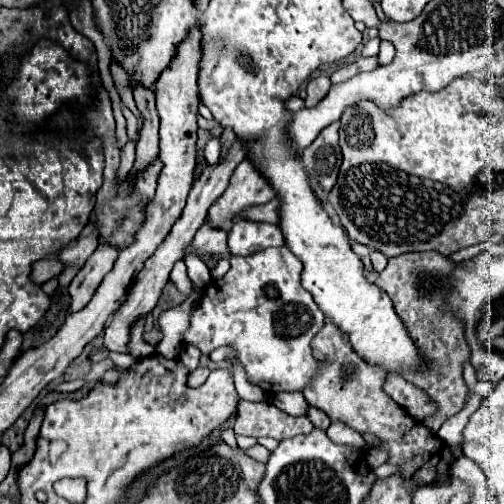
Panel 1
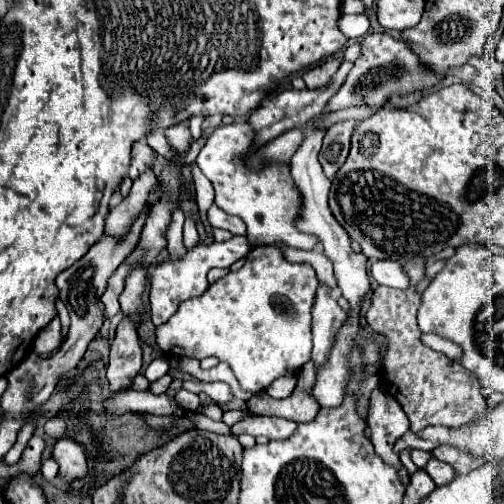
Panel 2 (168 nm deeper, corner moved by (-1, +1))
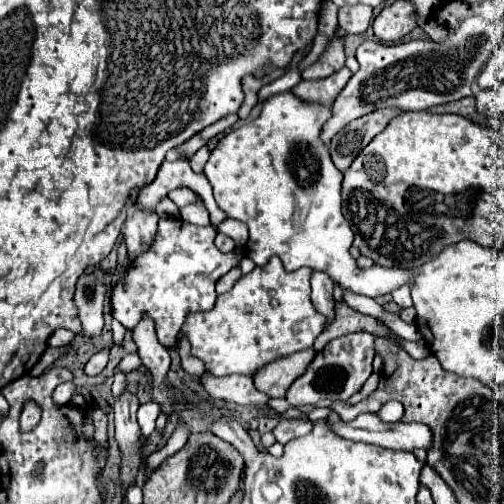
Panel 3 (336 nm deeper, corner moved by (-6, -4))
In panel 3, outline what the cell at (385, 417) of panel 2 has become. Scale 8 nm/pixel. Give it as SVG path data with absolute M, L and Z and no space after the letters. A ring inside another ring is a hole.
M390 400L386 402L380 410L378 410L378 416L384 420L384 422L400 422L404 414L404 406L398 402L398 400Z

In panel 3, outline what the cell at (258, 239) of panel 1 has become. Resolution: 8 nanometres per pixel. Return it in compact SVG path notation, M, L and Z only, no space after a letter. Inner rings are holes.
M162 218L150 248L134 262L128 258L128 270L110 288L110 314L114 320L132 330L146 312L154 320L158 342L166 348L174 348L186 316L190 312L212 310L216 302L216 280L240 264L234 252L224 254L216 248L215 235L217 230L210 224L194 226L182 218Z

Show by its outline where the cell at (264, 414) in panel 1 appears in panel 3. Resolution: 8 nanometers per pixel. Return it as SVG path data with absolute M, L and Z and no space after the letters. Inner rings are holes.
M278 422L278 426L274 428L274 436L280 444L286 444L292 438L310 434L310 428L312 428L310 422Z

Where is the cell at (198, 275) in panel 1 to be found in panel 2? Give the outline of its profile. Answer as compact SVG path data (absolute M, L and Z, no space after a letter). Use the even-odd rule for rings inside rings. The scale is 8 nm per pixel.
M187 217L185 221L185 231L183 231L183 243L187 249L193 249L197 243L199 243L199 233L195 229L195 221Z

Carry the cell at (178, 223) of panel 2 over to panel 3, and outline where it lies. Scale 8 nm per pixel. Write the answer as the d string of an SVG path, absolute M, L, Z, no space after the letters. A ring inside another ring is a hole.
M164 198L164 200L156 206L156 214L158 214L160 218L178 218L178 216L180 216L178 208L172 204L170 198Z

